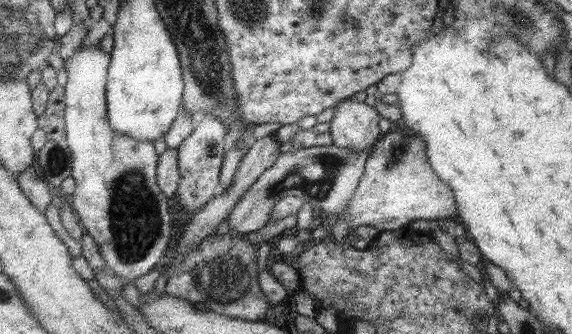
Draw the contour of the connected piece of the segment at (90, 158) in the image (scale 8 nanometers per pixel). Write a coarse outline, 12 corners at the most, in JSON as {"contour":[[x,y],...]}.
{"contour":[[110,56],[64,61],[80,226],[135,282],[163,259],[167,198],[149,140],[106,115]]}

